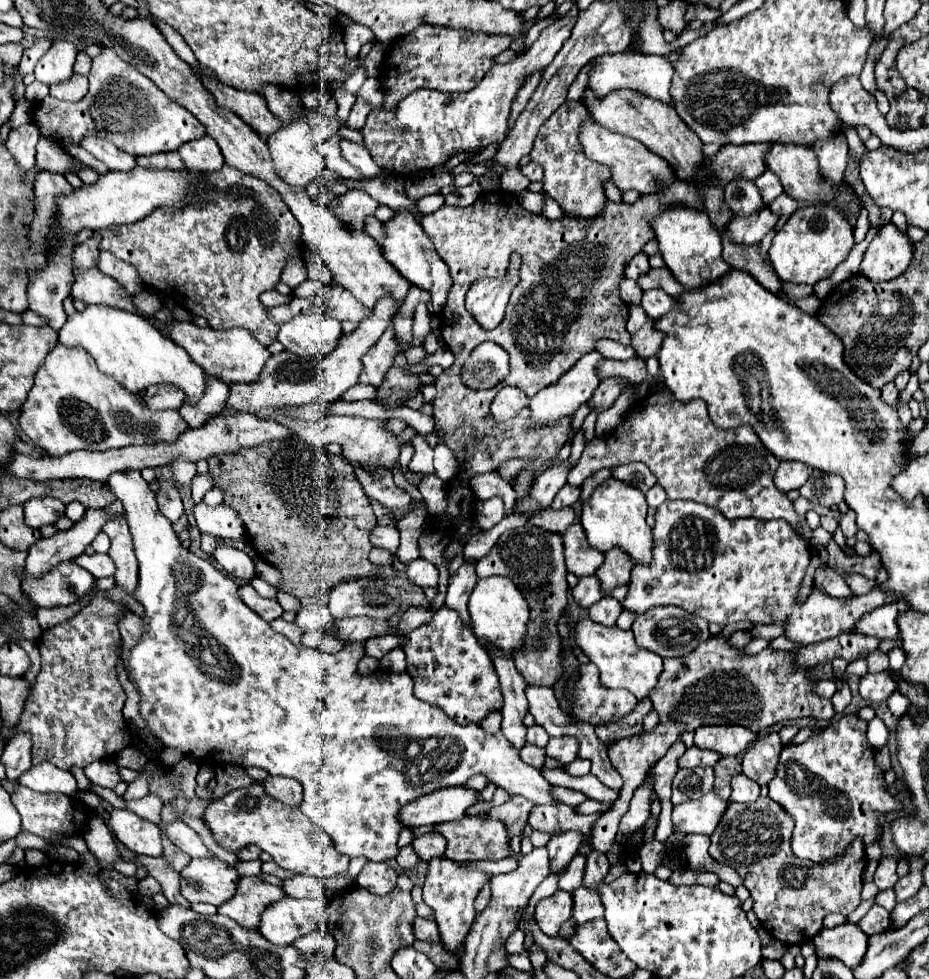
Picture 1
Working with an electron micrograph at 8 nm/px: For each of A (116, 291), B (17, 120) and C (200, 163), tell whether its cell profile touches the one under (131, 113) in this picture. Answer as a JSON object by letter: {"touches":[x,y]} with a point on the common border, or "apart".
{"A":"apart","B":{"touches":[30,112]},"C":{"touches":[189,140]}}

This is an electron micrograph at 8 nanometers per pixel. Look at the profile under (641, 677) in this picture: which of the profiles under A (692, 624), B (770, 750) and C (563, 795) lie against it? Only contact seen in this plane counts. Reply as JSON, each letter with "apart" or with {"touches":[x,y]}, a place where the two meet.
{"A":{"touches":[644,647]},"B":"apart","C":"apart"}

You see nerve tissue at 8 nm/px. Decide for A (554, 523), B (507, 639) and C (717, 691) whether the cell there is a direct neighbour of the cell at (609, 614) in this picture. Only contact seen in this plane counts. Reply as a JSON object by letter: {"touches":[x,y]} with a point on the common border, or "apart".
{"A":"apart","B":"apart","C":"apart"}

